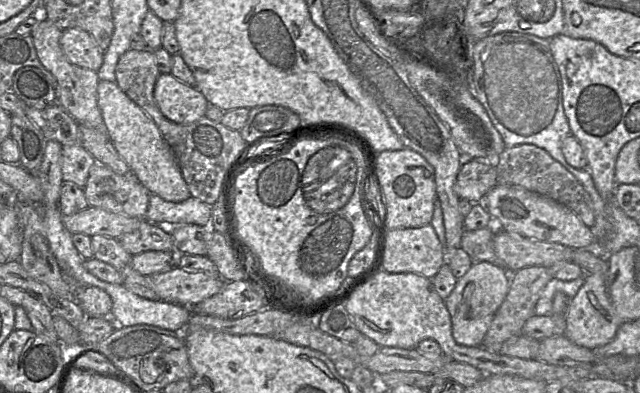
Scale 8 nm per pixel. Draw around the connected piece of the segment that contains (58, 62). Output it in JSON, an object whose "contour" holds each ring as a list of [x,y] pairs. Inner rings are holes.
{"contour":[[[39,16],[39,21],[30,33],[38,59],[57,79],[58,87],[54,90],[56,103],[62,106],[78,124],[97,130],[105,130],[106,126],[98,106],[97,88],[99,78],[97,72],[74,65],[67,60],[60,47],[61,32],[62,30],[53,22]]]}

